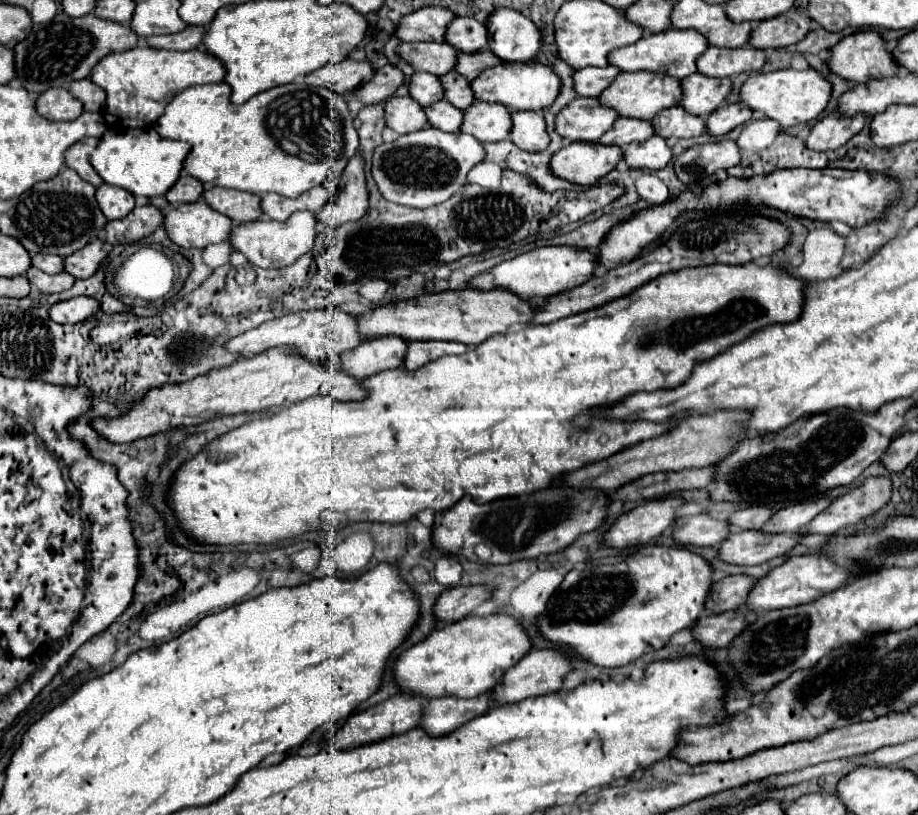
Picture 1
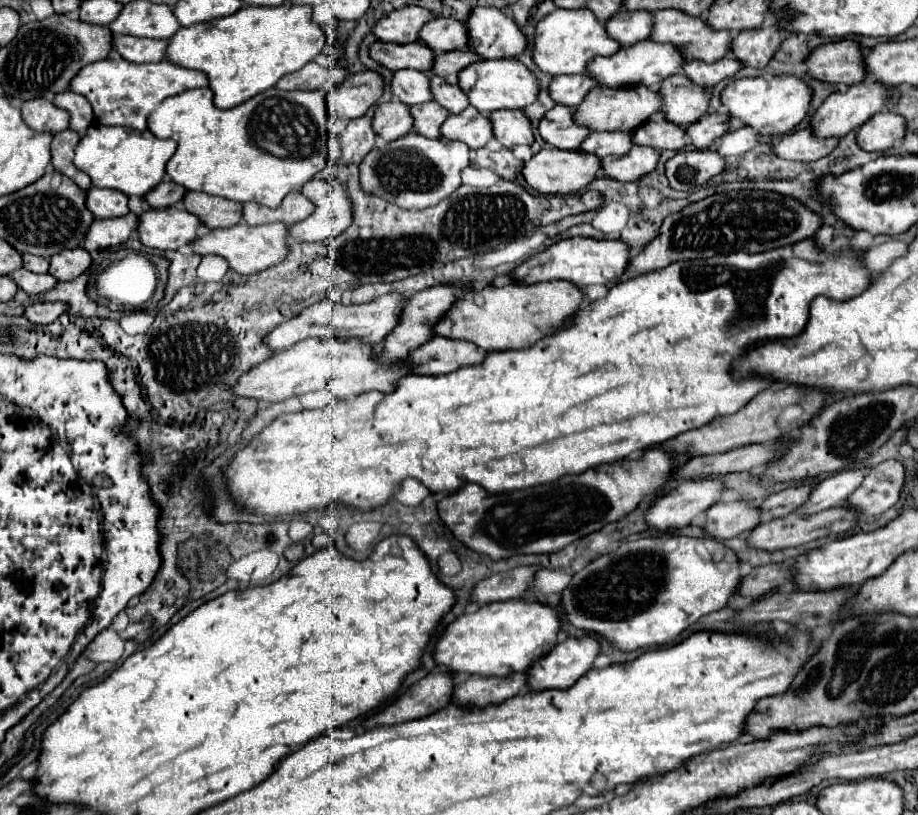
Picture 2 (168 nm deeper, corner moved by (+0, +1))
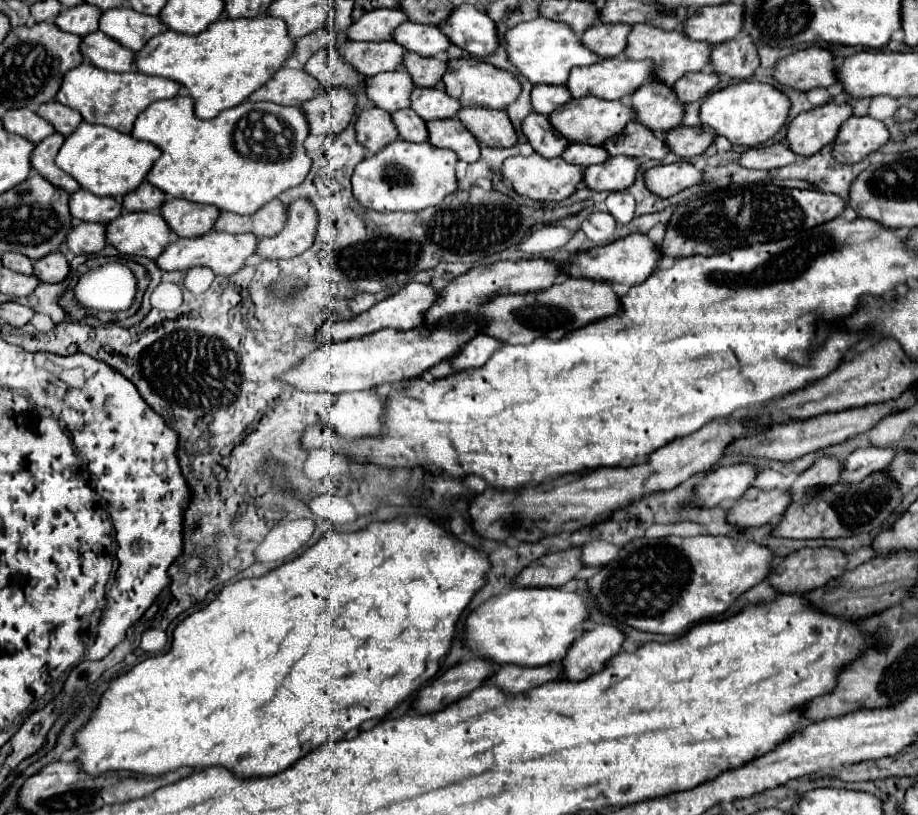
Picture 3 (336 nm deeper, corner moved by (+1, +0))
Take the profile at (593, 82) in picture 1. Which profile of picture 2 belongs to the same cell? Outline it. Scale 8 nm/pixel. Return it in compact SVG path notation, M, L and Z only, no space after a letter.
M572 74L572 76L558 76L552 80L550 84L550 98L556 104L562 106L578 106L578 102L582 102L584 94L590 92L590 88L594 88L596 82L594 78L590 78L588 74Z

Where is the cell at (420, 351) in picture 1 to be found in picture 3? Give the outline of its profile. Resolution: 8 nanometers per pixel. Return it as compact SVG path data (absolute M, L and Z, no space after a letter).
M477 335L477 339L473 339L473 343L469 343L469 347L465 347L465 351L461 351L461 355L455 355L453 359L447 359L445 363L439 363L437 367L431 367L429 373L435 377L445 377L451 375L455 371L467 369L467 367L483 367L487 363L487 359L503 345L503 341L493 339L489 335Z

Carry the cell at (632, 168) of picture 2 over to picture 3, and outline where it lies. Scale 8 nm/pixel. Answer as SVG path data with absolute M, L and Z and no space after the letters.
M621 155L617 159L607 159L601 165L587 167L583 173L583 181L593 191L623 191L635 183L637 173L637 159L625 159Z

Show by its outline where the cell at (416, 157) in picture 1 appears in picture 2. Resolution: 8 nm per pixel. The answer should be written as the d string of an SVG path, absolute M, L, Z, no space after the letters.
M414 132L388 142L382 150L372 150L360 164L360 188L366 194L380 196L404 210L436 206L448 198L462 182L460 172L470 162L470 148L448 138L422 138Z

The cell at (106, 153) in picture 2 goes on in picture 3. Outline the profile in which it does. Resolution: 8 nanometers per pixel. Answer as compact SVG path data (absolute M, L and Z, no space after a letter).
M83 121L77 131L65 139L55 163L65 173L75 177L83 189L95 195L109 195L121 199L127 193L135 191L147 179L147 173L159 157L161 149L157 149L157 145L149 141L141 141L133 135L125 135L121 131Z

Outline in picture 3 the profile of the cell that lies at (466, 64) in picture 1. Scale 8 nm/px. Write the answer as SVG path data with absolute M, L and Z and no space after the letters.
M407 53L403 67L413 77L415 87L439 87L441 75L445 75L447 59L435 59L435 57L421 57Z

